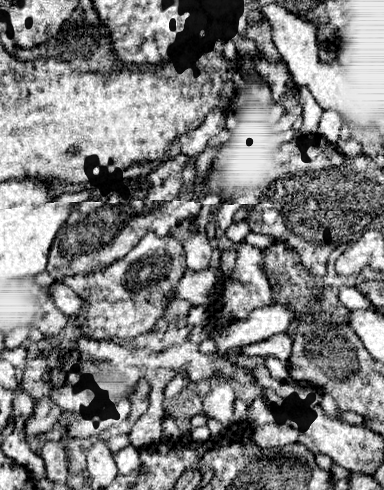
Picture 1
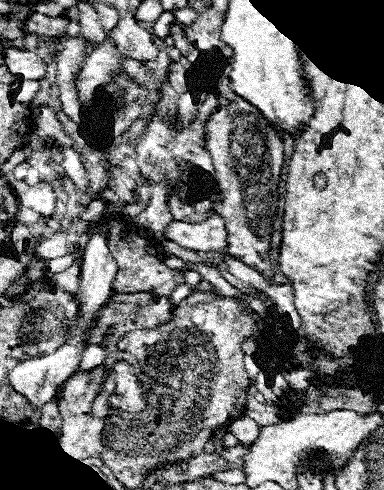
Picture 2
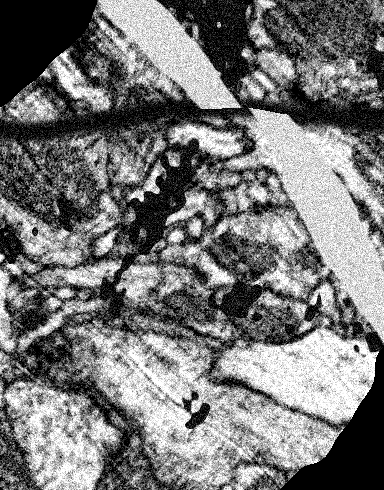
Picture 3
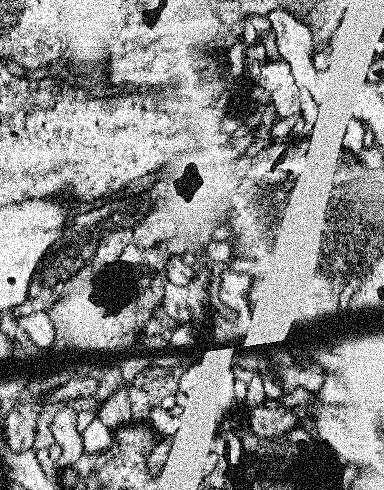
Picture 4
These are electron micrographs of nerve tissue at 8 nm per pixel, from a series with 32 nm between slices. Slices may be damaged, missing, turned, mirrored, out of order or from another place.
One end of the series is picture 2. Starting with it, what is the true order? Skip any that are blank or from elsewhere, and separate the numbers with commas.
2, 1, 4, 3

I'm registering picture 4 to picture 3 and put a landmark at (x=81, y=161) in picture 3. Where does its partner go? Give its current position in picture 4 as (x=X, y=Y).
(x=335, y=273)

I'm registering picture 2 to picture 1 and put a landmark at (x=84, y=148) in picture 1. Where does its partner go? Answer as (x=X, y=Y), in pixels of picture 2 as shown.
(x=318, y=192)

